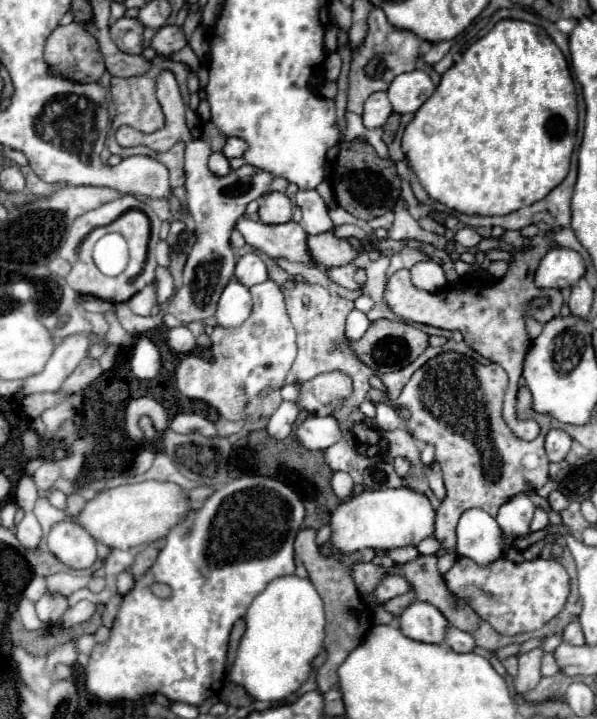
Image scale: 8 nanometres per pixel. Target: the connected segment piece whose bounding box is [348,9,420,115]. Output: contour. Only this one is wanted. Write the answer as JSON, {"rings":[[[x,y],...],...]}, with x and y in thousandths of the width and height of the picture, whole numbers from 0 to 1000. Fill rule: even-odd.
{"rings":[[[623,13],[616,21],[616,46],[606,63],[593,68],[590,74],[590,90],[586,90],[586,104],[583,104],[583,113],[586,113],[583,154],[603,160],[606,146],[620,129],[647,127],[663,104],[697,96],[693,88],[700,82],[700,65],[704,65],[704,54],[693,46],[657,38],[640,13]],[[687,63],[697,63],[697,65],[687,65]]]}

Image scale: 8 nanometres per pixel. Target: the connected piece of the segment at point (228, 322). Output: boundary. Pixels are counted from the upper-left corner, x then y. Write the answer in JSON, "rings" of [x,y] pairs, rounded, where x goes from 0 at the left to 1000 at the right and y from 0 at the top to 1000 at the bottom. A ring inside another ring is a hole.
{"rings":[[[389,388],[375,402],[365,430],[362,430],[362,455],[369,458],[399,458],[422,433],[422,413],[419,402]]]}

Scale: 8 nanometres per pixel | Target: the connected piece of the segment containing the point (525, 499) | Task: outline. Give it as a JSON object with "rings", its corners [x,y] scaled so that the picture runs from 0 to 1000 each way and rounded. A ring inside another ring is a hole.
{"rings":[[[881,686],[861,688],[838,705],[831,725],[854,752],[878,750],[888,744],[888,725],[891,725],[894,708],[898,705]]]}

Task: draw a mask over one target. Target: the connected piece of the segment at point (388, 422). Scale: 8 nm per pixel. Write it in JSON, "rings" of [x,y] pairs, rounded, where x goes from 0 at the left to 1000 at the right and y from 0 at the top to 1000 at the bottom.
{"rings":[[[640,561],[640,563],[630,563],[630,588],[633,594],[647,597],[647,599],[657,599],[657,597],[667,597],[673,591],[667,574],[660,572],[660,566]]]}

